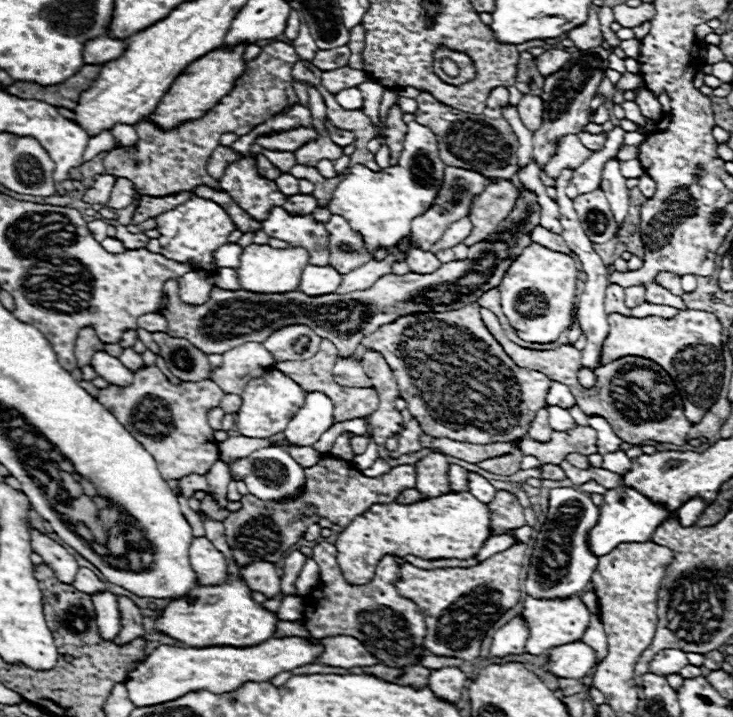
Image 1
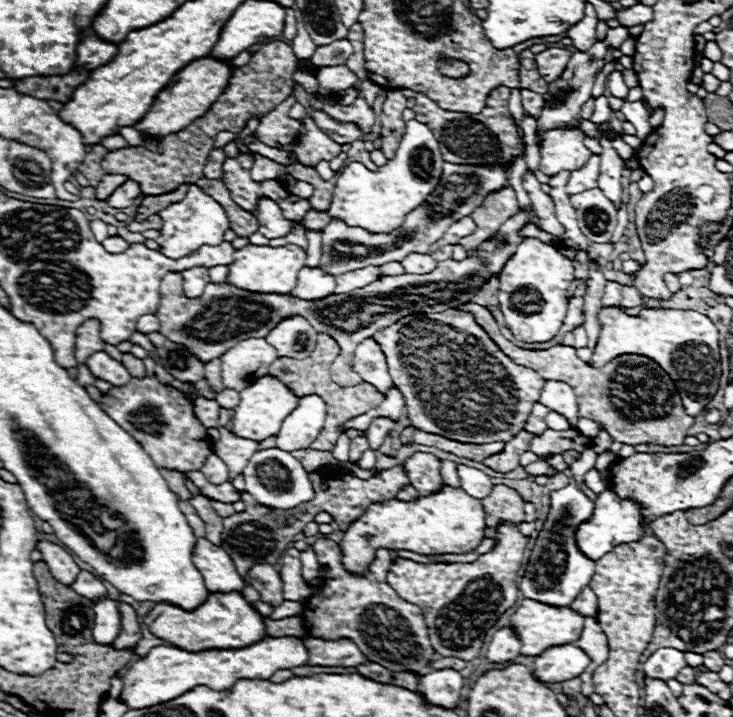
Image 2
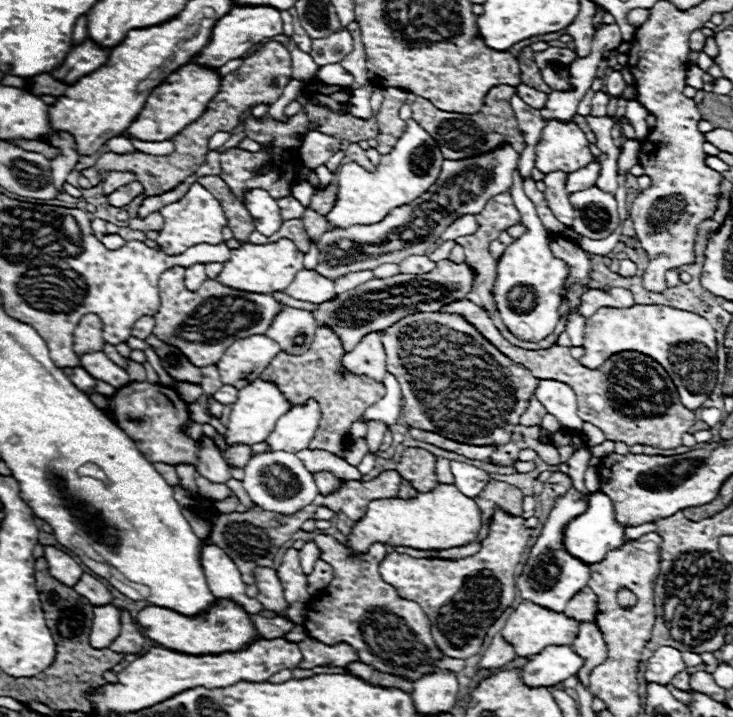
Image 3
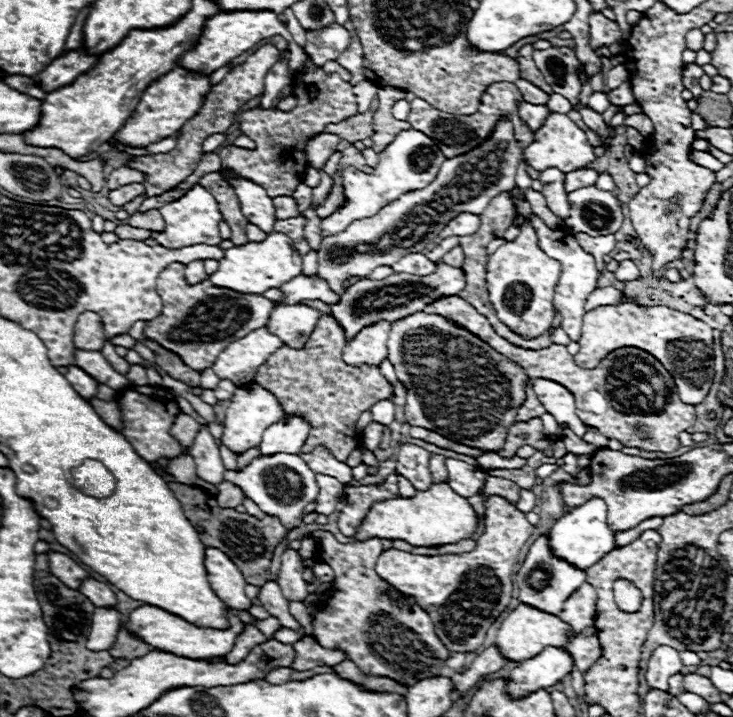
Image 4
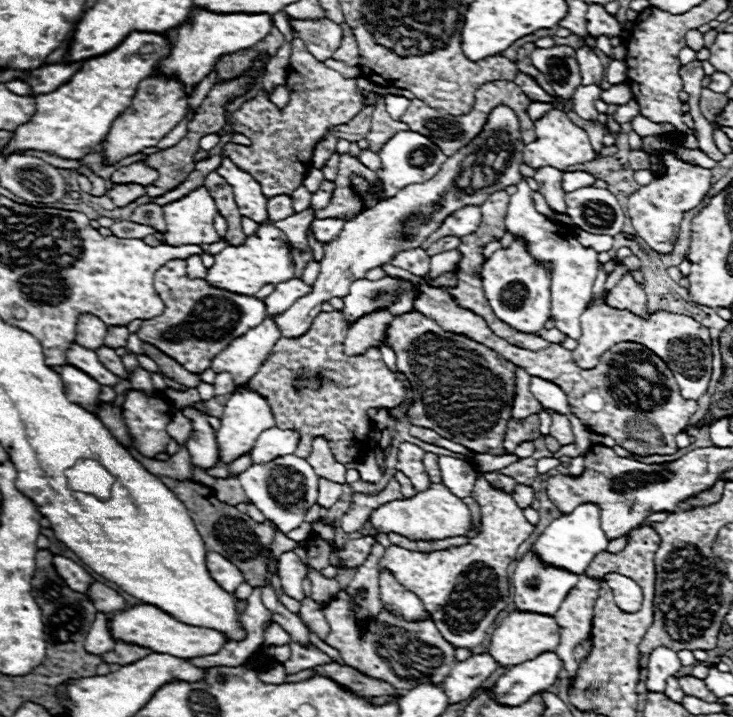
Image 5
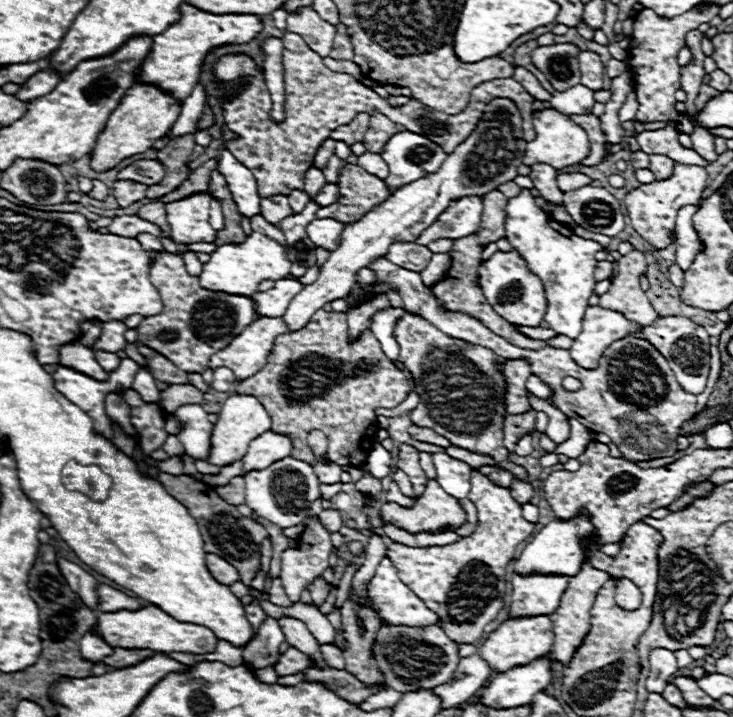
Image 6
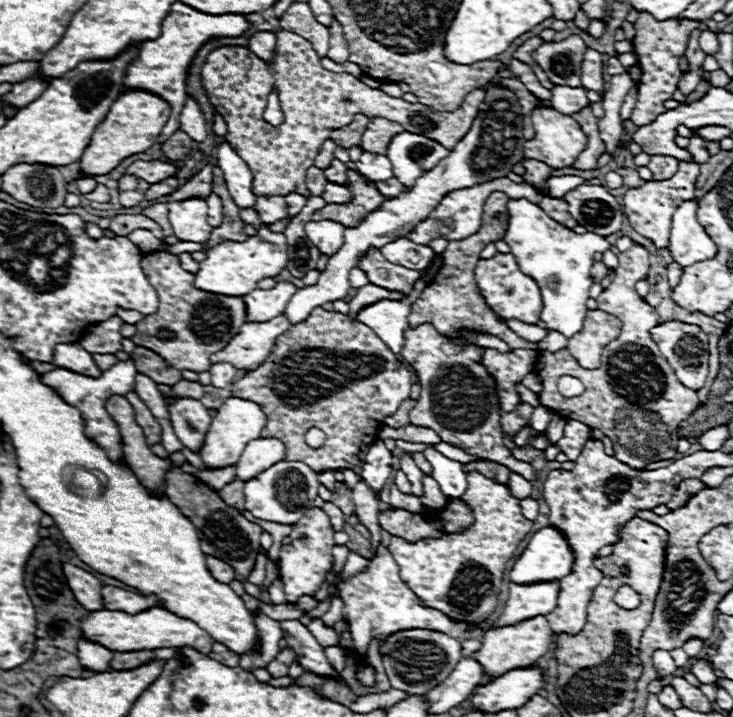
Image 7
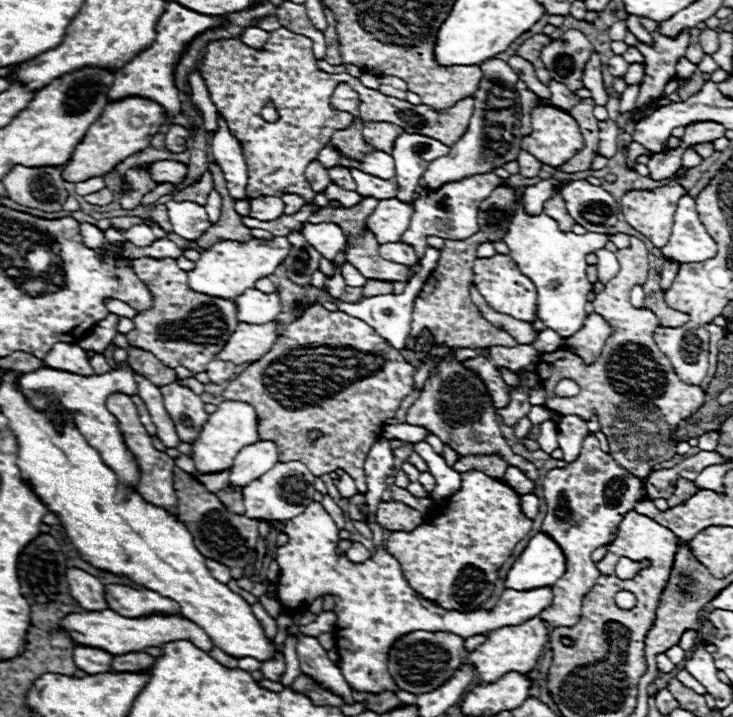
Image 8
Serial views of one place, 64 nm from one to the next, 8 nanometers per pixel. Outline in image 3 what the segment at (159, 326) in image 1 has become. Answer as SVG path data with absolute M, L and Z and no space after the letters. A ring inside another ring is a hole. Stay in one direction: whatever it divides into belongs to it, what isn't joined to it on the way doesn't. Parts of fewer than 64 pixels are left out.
M142 316L134 328L132 328L132 336L144 340L148 334L152 334L152 328L154 328L154 318L152 316Z

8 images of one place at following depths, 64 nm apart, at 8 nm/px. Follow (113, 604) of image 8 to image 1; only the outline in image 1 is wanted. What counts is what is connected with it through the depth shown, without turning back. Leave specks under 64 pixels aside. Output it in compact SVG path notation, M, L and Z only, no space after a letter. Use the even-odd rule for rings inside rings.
M80 568L76 574L76 580L72 582L72 586L76 586L76 590L84 592L84 594L94 594L94 592L102 592L104 590L104 582L88 568Z

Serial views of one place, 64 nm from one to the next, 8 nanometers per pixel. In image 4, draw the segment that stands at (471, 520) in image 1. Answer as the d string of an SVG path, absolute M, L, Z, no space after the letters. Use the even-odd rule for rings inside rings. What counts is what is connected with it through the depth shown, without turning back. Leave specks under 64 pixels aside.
M446 482L432 484L428 490L418 492L414 498L396 498L376 502L366 514L362 526L356 532L356 540L368 538L400 538L412 546L440 546L448 542L458 542L462 538L472 538L478 526L478 516L466 498L458 496Z

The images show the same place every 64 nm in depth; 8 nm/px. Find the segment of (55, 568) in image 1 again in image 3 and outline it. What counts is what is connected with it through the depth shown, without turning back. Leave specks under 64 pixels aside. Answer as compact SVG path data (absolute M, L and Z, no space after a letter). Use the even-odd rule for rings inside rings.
M46 546L44 548L44 558L48 562L50 574L58 582L64 582L66 586L74 586L80 580L80 576L84 574L82 568L68 554L64 554L62 550L58 550L54 546Z

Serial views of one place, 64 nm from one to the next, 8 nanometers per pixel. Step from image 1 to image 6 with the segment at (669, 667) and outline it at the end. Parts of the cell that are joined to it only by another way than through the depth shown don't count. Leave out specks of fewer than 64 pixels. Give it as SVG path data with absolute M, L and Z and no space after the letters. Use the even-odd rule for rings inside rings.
M656 648L650 652L650 676L646 680L646 690L662 694L664 686L668 684L668 678L678 670L676 658L670 650Z

